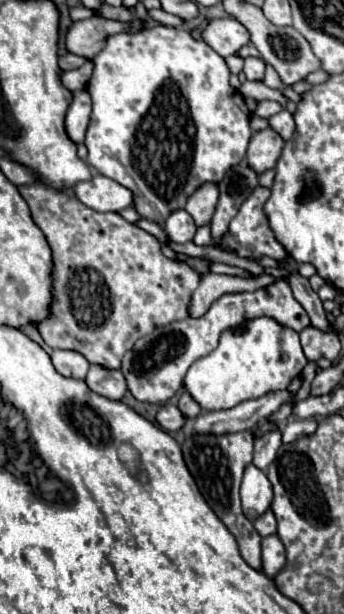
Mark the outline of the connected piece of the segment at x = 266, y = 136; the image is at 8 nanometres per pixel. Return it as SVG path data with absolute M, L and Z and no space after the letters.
M262 129L254 133L246 151L248 167L254 169L258 175L272 169L276 165L276 157L280 157L282 147L284 147L282 137L276 137L272 129Z

